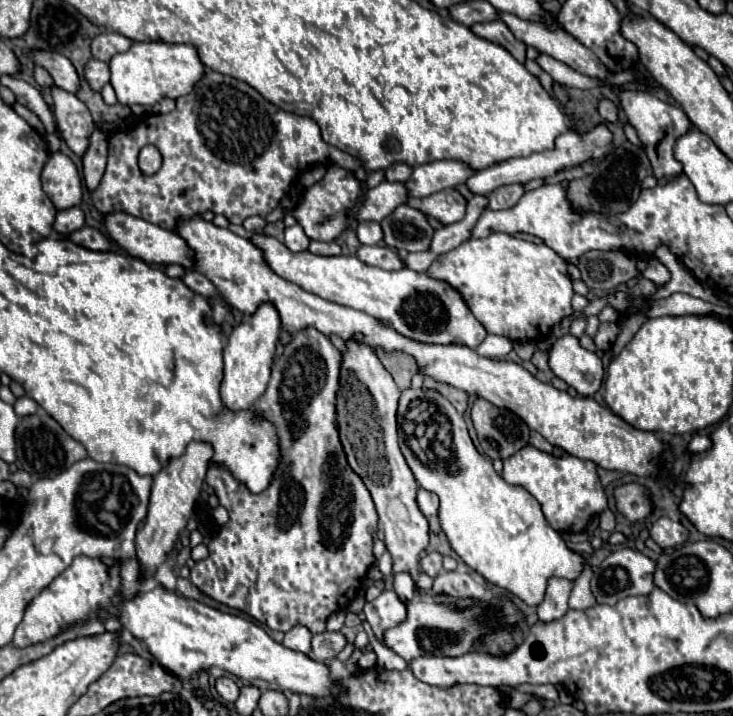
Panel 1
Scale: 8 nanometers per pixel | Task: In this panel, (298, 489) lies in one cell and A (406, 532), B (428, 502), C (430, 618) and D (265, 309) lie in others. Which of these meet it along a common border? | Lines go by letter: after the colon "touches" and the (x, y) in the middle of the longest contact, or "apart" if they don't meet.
A: touches (344, 450)
B: apart
C: apart
D: touches (268, 381)

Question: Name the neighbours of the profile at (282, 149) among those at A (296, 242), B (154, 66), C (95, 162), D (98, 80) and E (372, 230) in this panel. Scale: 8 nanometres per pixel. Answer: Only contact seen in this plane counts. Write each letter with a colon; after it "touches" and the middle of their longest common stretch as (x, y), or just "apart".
A: apart
B: touches (193, 88)
C: touches (105, 165)
D: apart
E: apart

